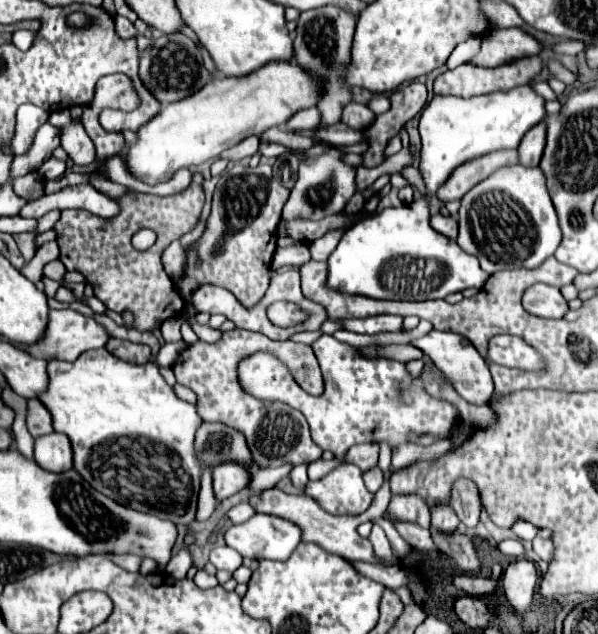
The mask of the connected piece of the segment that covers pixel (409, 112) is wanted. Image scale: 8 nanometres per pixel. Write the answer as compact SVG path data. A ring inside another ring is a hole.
M412 81L392 93L392 107L388 113L376 117L372 127L364 133L368 135L370 149L364 155L366 167L376 167L384 161L384 149L388 141L400 133L400 129L426 105L426 87L418 81Z

